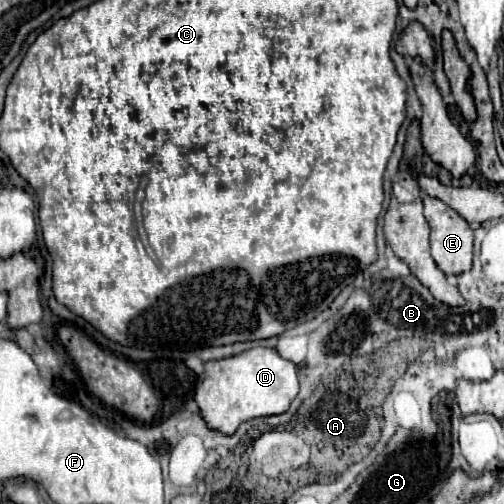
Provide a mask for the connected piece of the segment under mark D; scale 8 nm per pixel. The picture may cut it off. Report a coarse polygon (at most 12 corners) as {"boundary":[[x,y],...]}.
{"boundary":[[271,347],[207,361],[195,401],[211,429],[287,411],[299,371]]}

